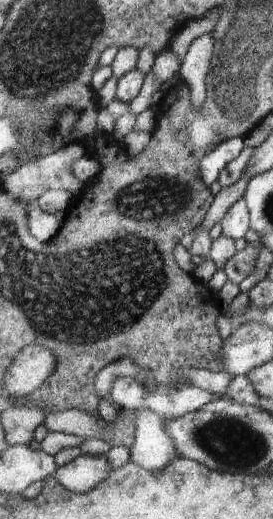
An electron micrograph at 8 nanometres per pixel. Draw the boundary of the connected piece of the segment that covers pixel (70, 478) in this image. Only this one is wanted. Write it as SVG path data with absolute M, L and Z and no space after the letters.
M84 454L56 470L54 477L74 493L90 493L110 472L113 465L104 456Z

